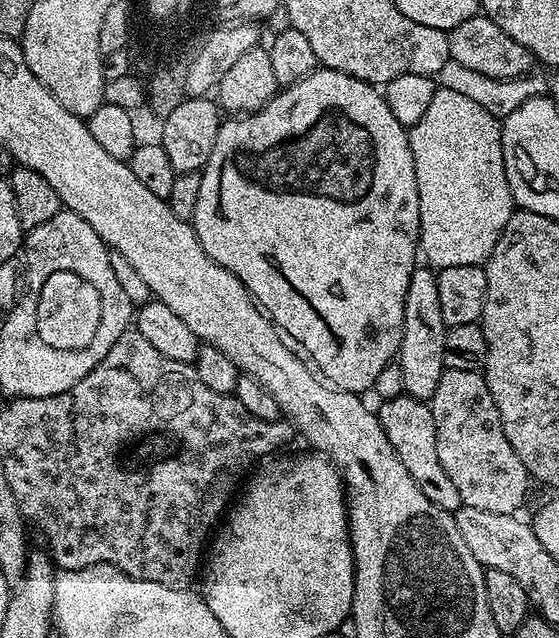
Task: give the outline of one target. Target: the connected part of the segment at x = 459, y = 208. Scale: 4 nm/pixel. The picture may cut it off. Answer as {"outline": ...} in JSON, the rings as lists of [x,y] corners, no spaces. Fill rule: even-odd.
{"outline":[[[438,87],[423,116],[408,129],[409,145],[415,162],[415,182],[419,190],[421,235],[419,252],[434,269],[447,266],[484,265],[505,232],[515,205],[503,162],[501,124],[483,106],[463,94]]]}

